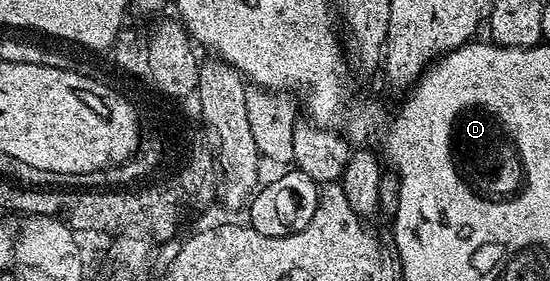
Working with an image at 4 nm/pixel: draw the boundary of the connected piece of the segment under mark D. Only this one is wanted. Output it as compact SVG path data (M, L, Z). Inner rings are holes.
M465 103L465 107L461 107L461 111L453 114L453 123L449 123L449 167L453 167L453 175L457 175L457 183L461 183L461 187L465 187L465 191L469 191L469 195L473 195L473 199L477 199L477 203L513 203L513 199L521 199L521 190L523 179L518 172L525 163L525 154L521 151L521 143L517 143L517 135L513 135L513 131L507 130L505 119L501 119L498 111L489 111L489 107L485 107L482 103Z

